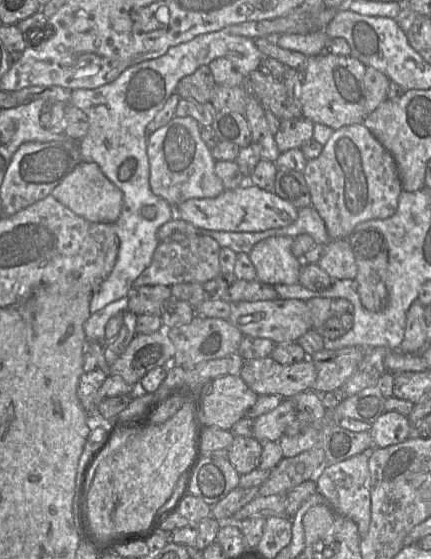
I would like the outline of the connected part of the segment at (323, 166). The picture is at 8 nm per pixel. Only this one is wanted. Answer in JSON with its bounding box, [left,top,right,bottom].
[302,123,403,239]

